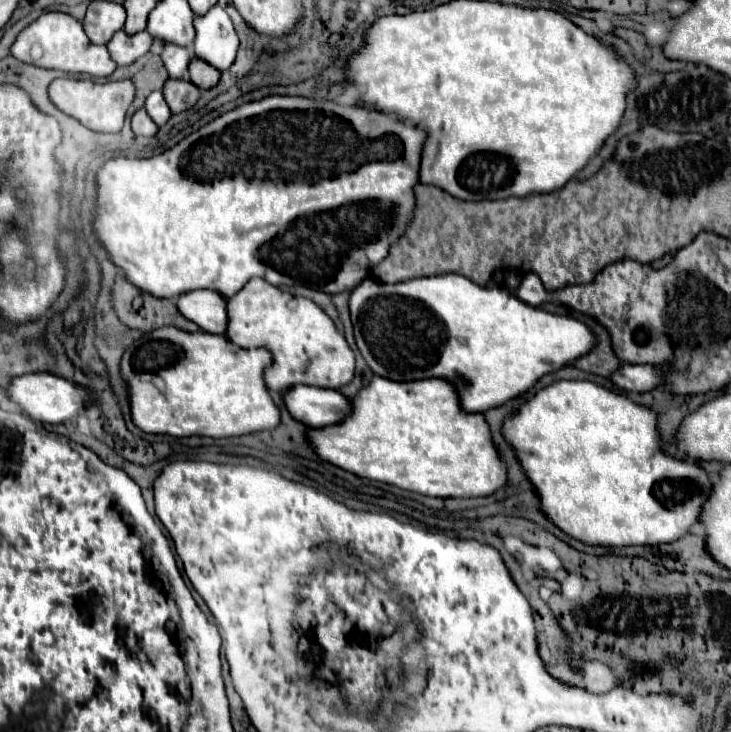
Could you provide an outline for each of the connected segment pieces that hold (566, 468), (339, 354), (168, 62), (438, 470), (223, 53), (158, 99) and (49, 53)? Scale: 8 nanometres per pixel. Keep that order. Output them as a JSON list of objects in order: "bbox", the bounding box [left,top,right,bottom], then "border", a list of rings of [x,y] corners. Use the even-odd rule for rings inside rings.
[{"bbox":[503,381,713,545],"border":[[[557,381],[545,389],[541,389],[533,399],[529,399],[519,411],[515,411],[503,427],[503,435],[505,439],[515,447],[521,465],[525,469],[525,475],[531,479],[531,483],[537,489],[537,495],[541,499],[543,511],[547,513],[547,517],[561,527],[565,533],[569,533],[571,537],[583,541],[583,543],[591,543],[591,545],[661,545],[661,543],[669,543],[669,541],[677,541],[679,537],[683,537],[695,523],[699,523],[701,519],[701,507],[707,503],[711,491],[713,491],[713,481],[709,477],[709,473],[693,461],[685,461],[685,459],[677,459],[667,455],[661,447],[659,447],[659,413],[651,407],[639,405],[635,401],[631,401],[625,395],[613,393],[607,387],[601,387],[593,381]]]},{"bbox":[225,279,355,391],"border":[[[251,279],[229,299],[229,325],[225,335],[237,347],[249,349],[259,345],[273,351],[273,367],[265,371],[265,381],[271,391],[285,391],[295,385],[339,389],[355,375],[355,355],[333,319],[311,299],[293,297],[265,279]]]},{"bbox":[161,45,191,79],"border":[[[163,45],[161,49],[161,59],[165,59],[165,67],[169,71],[169,77],[173,79],[183,79],[187,77],[189,63],[191,63],[191,53],[185,47],[179,45]]]},{"bbox":[309,375,507,497],"border":[[[375,375],[353,399],[353,415],[341,427],[311,429],[309,441],[321,459],[345,471],[429,497],[487,497],[507,485],[507,465],[493,441],[485,415],[467,413],[461,407],[459,389],[447,379],[391,381]]]},{"bbox":[195,5,239,71],"border":[[[215,5],[207,15],[195,17],[195,57],[207,61],[219,71],[225,71],[233,65],[237,49],[239,49],[239,39],[233,29],[231,17]]]},{"bbox":[145,91,171,127],"border":[[[153,91],[147,101],[145,101],[145,109],[149,113],[149,117],[161,127],[169,121],[171,117],[171,111],[169,111],[169,105],[165,103],[165,97],[163,97],[163,91]]]},{"bbox":[11,11,117,77],"border":[[[59,11],[43,13],[37,21],[25,27],[13,43],[11,53],[23,63],[33,63],[45,69],[61,69],[69,73],[89,73],[95,77],[109,77],[117,69],[117,63],[111,59],[107,47],[93,45],[85,35],[81,21]]]}]

